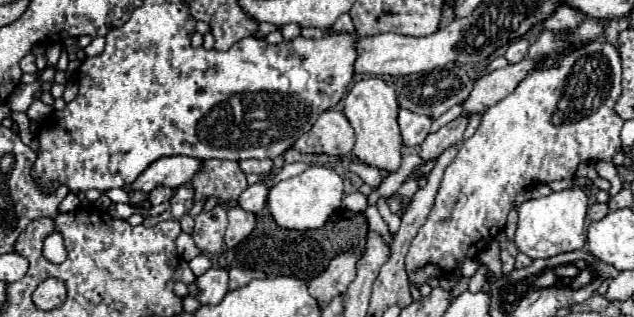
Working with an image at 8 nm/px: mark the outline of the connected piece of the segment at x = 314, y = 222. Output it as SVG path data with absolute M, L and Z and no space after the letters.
M312 165L304 173L276 183L268 193L268 209L284 229L320 229L342 203L344 179L330 167Z

